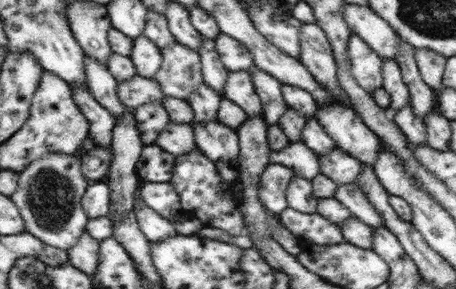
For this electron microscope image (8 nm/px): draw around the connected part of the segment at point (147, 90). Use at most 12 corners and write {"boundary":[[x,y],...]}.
{"boundary":[[138,74],[118,83],[119,100],[133,110],[163,103],[165,94]]}

